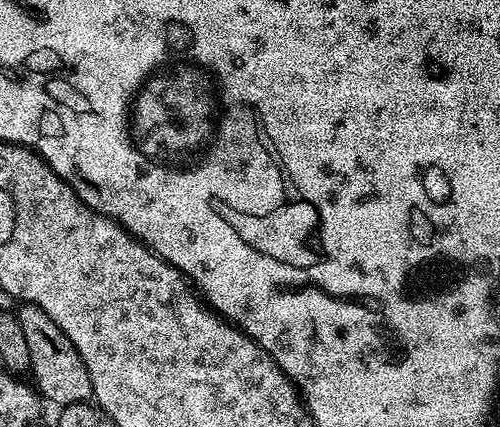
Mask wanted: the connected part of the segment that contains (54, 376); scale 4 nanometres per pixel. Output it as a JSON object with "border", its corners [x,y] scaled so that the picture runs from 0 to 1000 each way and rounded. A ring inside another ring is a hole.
{"border":[[[50,710],[38,724],[36,745],[60,815],[60,888],[70,913],[94,941],[98,934],[112,944],[114,956],[178,941],[184,934],[180,874],[172,874],[172,855],[164,836],[156,836],[156,817],[148,817],[140,789],[132,789],[132,780],[124,780],[124,770],[116,770],[116,761],[66,710]]]}

